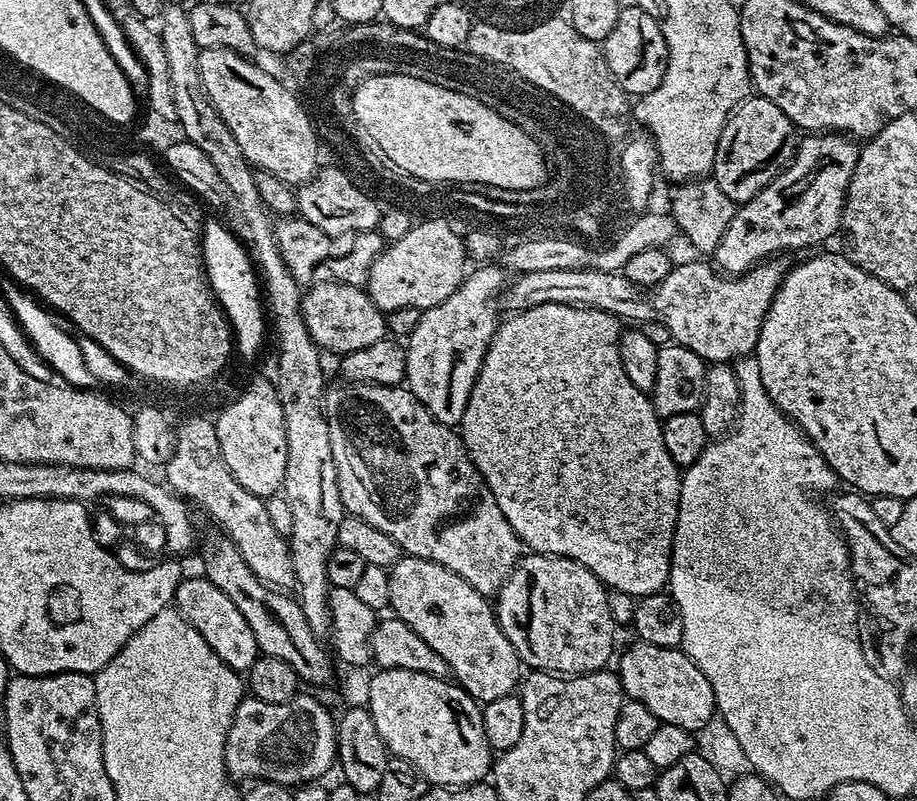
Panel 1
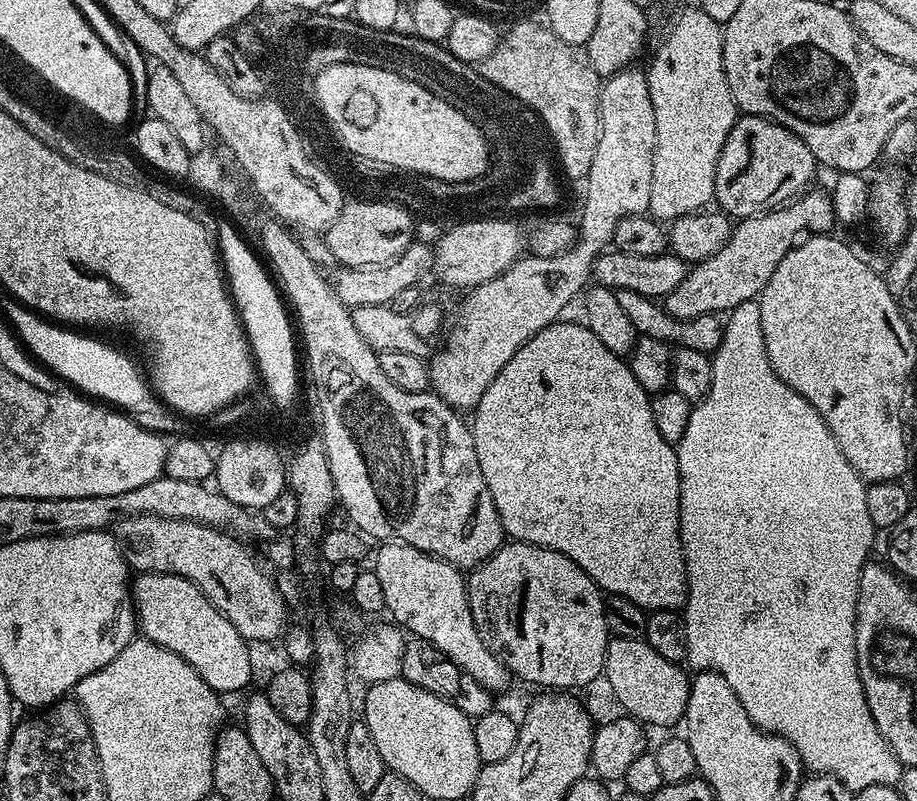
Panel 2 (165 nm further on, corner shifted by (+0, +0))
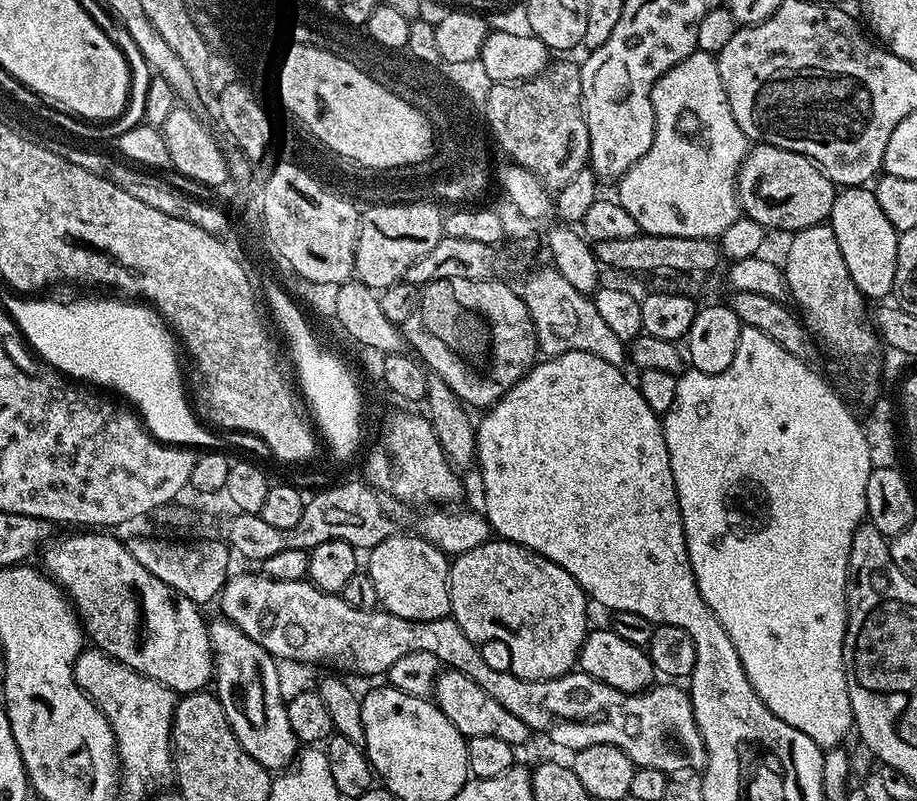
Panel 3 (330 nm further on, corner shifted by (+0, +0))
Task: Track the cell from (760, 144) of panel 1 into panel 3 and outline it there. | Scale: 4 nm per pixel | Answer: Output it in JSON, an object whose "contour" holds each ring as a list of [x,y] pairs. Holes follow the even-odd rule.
{"contour":[[[763,142],[749,147],[736,175],[736,199],[740,202],[741,213],[766,230],[777,228],[787,234],[825,223],[837,193],[837,185],[810,157]]]}

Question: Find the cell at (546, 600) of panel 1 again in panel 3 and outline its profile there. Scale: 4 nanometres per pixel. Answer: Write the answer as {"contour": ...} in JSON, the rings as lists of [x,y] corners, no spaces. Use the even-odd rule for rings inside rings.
{"contour":[[[489,538],[482,546],[466,550],[466,554],[455,557],[448,570],[448,589],[452,619],[462,626],[466,638],[501,640],[508,647],[510,671],[523,680],[549,680],[565,676],[577,667],[580,647],[587,638],[589,597],[585,596],[582,586],[562,566],[550,562],[542,554],[509,540]]]}

